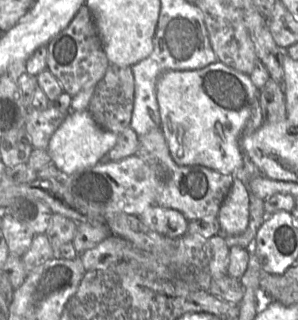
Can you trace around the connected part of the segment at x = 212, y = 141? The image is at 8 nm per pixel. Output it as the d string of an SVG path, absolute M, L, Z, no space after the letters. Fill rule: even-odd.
M222 62L198 70L166 71L157 80L156 97L160 128L173 160L180 166L201 165L235 176L245 157L241 148L243 131L259 102L259 89L252 83L250 76Z

